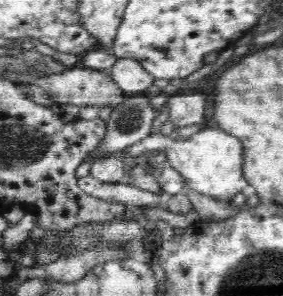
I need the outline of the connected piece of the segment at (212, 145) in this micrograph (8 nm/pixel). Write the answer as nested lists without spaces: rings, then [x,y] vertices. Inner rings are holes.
[[[206,128],[192,137],[182,141],[174,141],[166,151],[166,164],[180,173],[192,191],[215,197],[217,200],[230,201],[236,193],[248,192],[249,184],[242,171],[244,163],[244,146],[242,141],[222,128]]]

